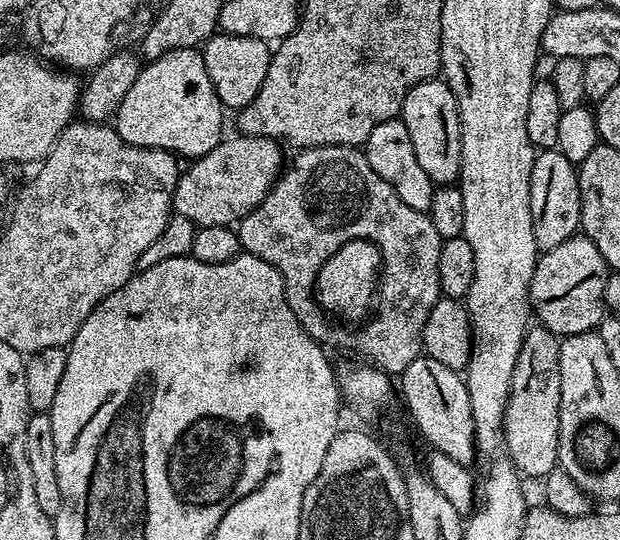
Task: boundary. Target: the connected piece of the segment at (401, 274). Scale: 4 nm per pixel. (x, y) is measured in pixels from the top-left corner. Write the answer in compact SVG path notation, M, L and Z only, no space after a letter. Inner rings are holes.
M306 147L298 150L297 155L293 159L293 164L286 166L282 170L278 180L269 188L267 197L261 204L251 213L247 213L236 224L235 230L241 249L244 254L254 255L263 261L267 261L271 265L275 265L275 269L279 269L279 273L285 279L285 294L289 296L289 304L295 312L300 312L301 302L305 298L314 294L314 287L317 283L317 274L319 274L321 266L327 261L332 254L352 239L367 239L378 247L381 254L381 268L379 274L379 286L376 288L375 310L368 316L367 322L362 326L361 332L353 331L348 335L345 331L332 331L329 327L312 327L308 328L309 336L317 340L322 347L332 349L338 347L341 351L354 351L357 355L362 355L362 360L368 361L378 371L385 372L390 377L399 377L403 373L403 369L407 369L407 365L411 365L411 361L420 359L423 354L421 342L423 341L423 325L427 321L427 313L431 313L431 309L437 304L437 300L442 298L441 286L439 285L439 249L443 240L439 237L439 233L435 233L435 225L431 225L431 217L428 213L419 209L411 209L411 205L403 205L403 201L399 201L399 193L395 193L395 189L391 189L391 185L387 185L387 181L383 181L383 177L379 177L379 173L375 173L375 169L371 169L371 165L367 165L367 157L364 150L355 147Z

